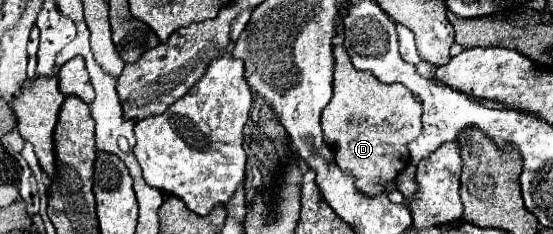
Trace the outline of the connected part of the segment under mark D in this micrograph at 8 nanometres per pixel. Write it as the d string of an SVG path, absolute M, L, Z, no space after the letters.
M344 45L334 47L334 95L322 111L322 133L334 151L336 165L354 175L356 187L366 195L380 195L386 183L410 163L408 143L420 135L422 105L400 83L386 85L368 71L354 69Z

